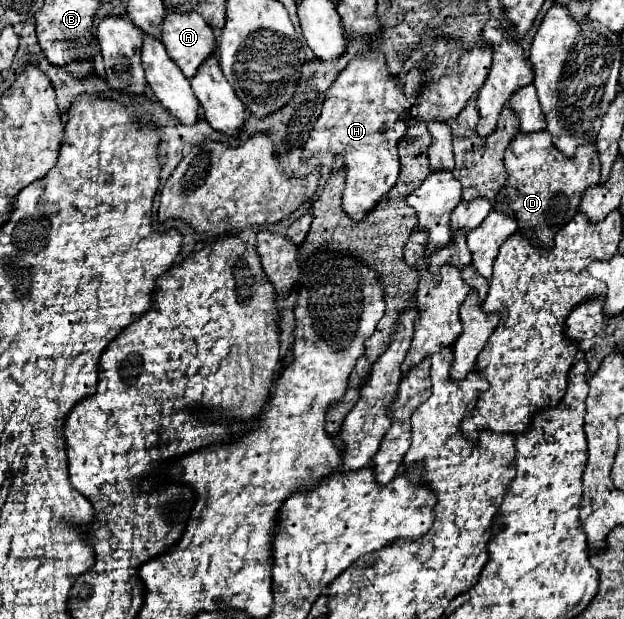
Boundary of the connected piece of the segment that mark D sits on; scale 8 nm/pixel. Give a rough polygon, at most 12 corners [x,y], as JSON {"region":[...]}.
{"region":[[518,131],[494,207],[536,247],[600,183],[592,141],[564,157],[548,131]]}

